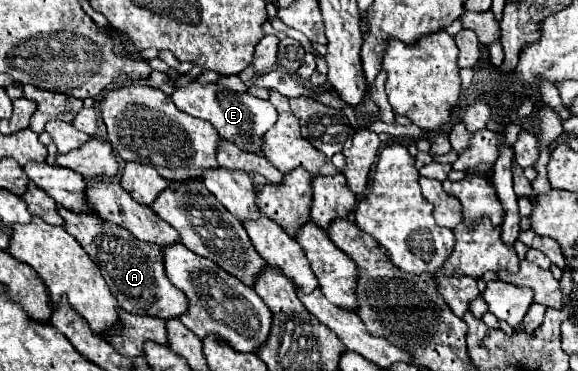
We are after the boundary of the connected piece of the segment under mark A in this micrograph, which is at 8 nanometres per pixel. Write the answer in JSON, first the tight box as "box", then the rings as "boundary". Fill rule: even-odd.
{"box":[58,210,186,320],"boundary":[[[58,210],[64,218],[64,228],[76,242],[86,250],[86,254],[98,264],[102,276],[106,278],[112,294],[118,298],[122,310],[140,316],[154,316],[162,320],[180,318],[186,314],[186,294],[178,290],[166,276],[162,248],[136,240],[126,228],[110,224],[98,216],[70,214],[70,210]]]}

